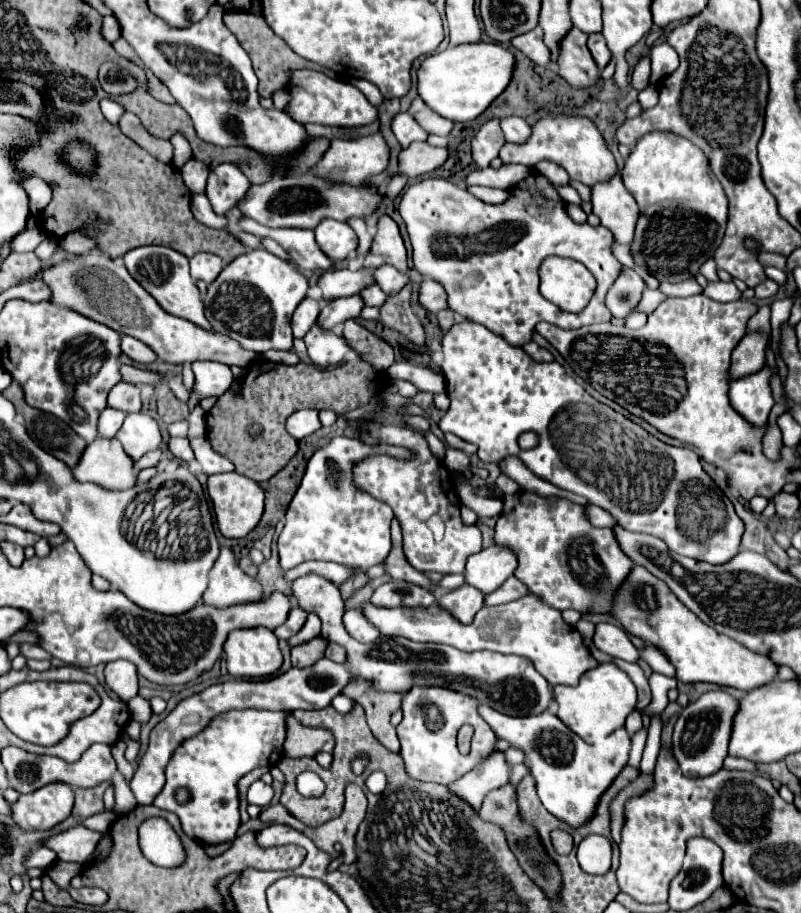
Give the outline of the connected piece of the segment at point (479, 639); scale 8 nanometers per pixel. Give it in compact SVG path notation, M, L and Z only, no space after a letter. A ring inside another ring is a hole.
M526 594L524 598L500 606L492 606L492 608L484 606L474 616L472 624L460 624L436 604L428 608L408 608L408 606L380 608L380 606L372 606L372 602L366 602L362 604L360 610L364 616L368 616L368 622L372 622L384 636L404 636L414 642L438 642L438 644L454 646L464 652L492 650L502 654L524 656L536 666L536 670L548 680L550 686L558 686L558 684L576 686L576 682L586 670L598 666L598 662L584 646L578 630L564 622L560 610L546 606L542 600L538 600L532 594Z

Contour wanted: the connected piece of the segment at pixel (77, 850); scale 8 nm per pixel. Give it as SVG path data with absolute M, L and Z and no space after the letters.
M79 824L70 830L44 838L42 846L56 852L58 860L62 860L62 862L84 864L88 860L88 856L94 852L101 837L102 833L91 831Z

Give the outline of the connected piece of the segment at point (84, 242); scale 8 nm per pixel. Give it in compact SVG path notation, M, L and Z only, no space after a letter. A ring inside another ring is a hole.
M74 232L74 234L68 234L64 238L64 248L72 254L86 254L94 248L94 242L90 242L86 236L82 236L80 232Z

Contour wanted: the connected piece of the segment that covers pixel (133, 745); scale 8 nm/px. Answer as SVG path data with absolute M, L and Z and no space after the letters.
M125 732L122 734L121 739L126 744L125 758L131 763L135 762L139 753L140 743L132 740Z

